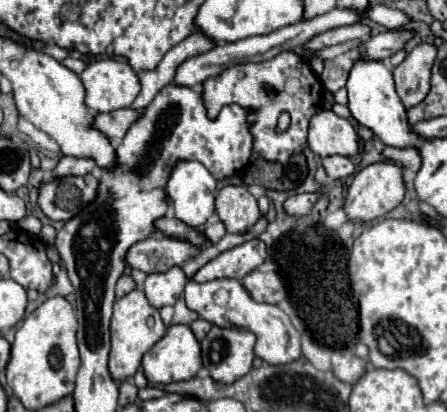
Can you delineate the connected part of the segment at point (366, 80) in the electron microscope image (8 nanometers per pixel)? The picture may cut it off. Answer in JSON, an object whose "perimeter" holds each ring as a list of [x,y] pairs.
{"perimeter":[[[357,58],[349,70],[347,78],[349,92],[349,110],[351,116],[365,128],[369,128],[383,144],[397,148],[415,148],[415,134],[409,128],[407,112],[395,92],[393,74],[381,60],[363,60]]]}

